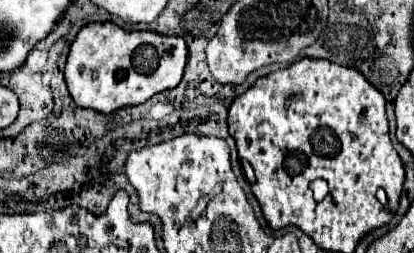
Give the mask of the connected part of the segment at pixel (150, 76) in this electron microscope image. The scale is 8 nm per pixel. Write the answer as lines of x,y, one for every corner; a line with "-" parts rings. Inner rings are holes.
112,21
90,23
76,35
64,75
78,107
112,113
120,107
140,105
160,91
174,89
182,81
186,57
188,45
182,37
168,37
154,31
126,31

